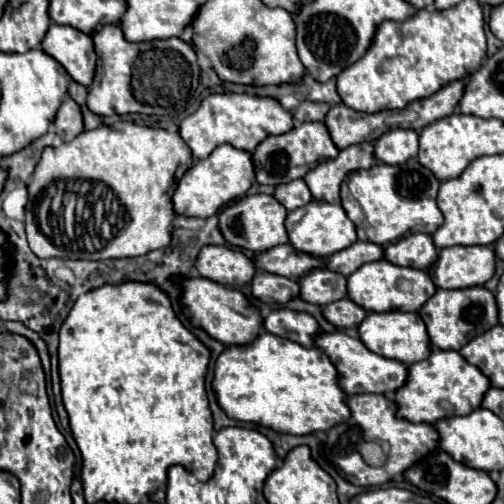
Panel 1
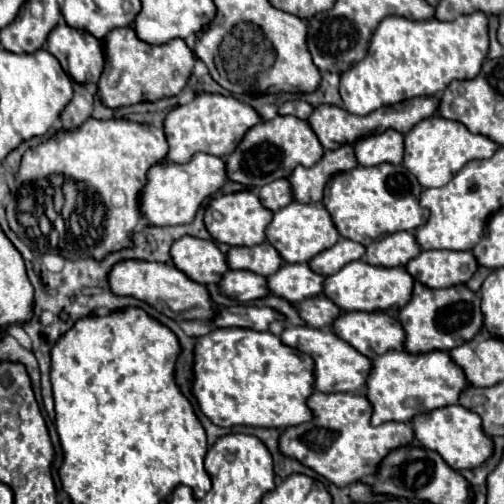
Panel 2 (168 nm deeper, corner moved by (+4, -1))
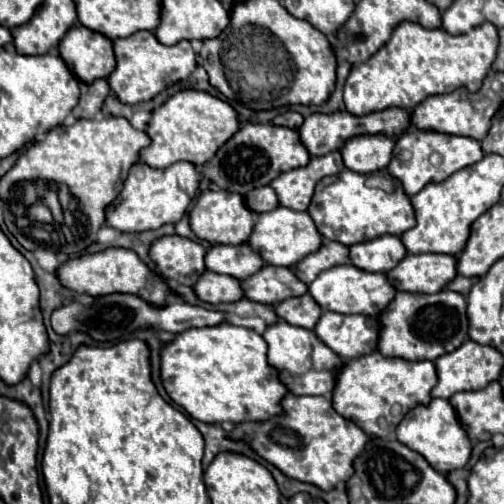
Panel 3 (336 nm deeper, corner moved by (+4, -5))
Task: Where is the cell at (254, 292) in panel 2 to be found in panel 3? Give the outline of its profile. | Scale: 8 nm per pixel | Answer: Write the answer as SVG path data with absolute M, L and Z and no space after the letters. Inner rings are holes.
M205 270L201 278L195 282L193 292L201 302L221 304L221 302L237 302L243 298L241 290L237 290L237 278L229 278L225 274Z

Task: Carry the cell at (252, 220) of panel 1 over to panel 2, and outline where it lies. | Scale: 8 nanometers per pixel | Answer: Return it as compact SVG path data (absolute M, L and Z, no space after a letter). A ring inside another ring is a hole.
M241 190L235 194L223 194L219 198L213 198L205 212L205 226L209 234L223 244L229 246L257 246L267 240L267 226L273 220L273 212L265 208L259 200L259 196L251 190Z

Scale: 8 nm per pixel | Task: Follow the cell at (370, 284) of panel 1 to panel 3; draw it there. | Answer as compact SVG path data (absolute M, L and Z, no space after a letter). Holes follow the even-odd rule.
M343 264L321 272L309 284L309 294L321 306L321 310L331 310L341 314L365 314L377 318L377 314L381 314L381 310L385 310L385 306L389 304L389 298L393 298L395 290L393 286L389 286L385 274L371 274L351 264Z

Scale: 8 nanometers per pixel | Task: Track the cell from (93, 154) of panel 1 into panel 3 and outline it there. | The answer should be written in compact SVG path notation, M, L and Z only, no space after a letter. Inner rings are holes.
M105 116L101 120L75 120L71 126L57 126L45 134L45 138L31 148L27 148L9 172L1 178L1 194L7 196L11 186L19 182L57 182L65 184L69 192L85 210L89 218L89 234L105 224L105 206L113 202L119 194L125 174L139 160L139 150L149 146L149 136L141 130L135 130L129 120L117 116Z

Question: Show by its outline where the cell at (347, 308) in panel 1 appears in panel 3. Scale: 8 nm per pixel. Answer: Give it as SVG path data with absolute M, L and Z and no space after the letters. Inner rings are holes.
M303 294L303 296L281 300L275 306L275 314L281 320L289 322L291 326L301 326L301 328L311 330L321 316L321 308L317 306L317 302L313 302L309 294Z

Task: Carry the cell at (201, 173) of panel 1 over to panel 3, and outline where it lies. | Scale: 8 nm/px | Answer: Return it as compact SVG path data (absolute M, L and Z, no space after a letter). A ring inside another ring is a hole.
M137 162L129 168L123 190L105 208L105 224L119 232L145 232L161 228L169 222L177 222L189 208L199 180L201 174L197 174L195 166L189 162L177 162L165 170L155 170L143 162Z

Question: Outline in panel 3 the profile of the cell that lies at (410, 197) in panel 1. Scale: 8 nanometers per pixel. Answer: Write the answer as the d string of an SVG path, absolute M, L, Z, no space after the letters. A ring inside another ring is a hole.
M343 170L337 174L335 182L325 184L313 194L307 212L323 238L341 242L345 246L367 242L369 238L379 238L383 234L401 236L405 230L415 226L411 202L401 182L397 182L387 170L371 174Z

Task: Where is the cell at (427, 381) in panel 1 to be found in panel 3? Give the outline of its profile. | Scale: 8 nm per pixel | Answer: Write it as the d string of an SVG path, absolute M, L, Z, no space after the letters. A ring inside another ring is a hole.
M371 352L341 366L333 388L333 410L345 420L355 422L367 436L387 438L397 428L397 422L417 404L429 402L429 390L437 384L433 362L405 362L403 358L381 358Z

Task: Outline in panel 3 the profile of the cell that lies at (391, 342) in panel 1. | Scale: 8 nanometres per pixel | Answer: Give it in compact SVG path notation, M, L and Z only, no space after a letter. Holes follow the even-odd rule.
M323 312L313 332L341 360L353 360L377 350L377 320L371 316Z

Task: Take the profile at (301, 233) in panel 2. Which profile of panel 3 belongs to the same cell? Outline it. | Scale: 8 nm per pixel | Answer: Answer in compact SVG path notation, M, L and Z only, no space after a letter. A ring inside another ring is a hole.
M277 206L275 210L257 214L253 232L247 240L247 244L253 248L253 252L257 252L263 258L265 264L285 266L285 268L293 268L293 262L297 262L297 258L305 258L305 254L309 254L309 250L317 250L317 246L321 246L321 242L323 242L323 238L317 232L311 216L307 212L297 212L297 210L291 210L285 206Z

